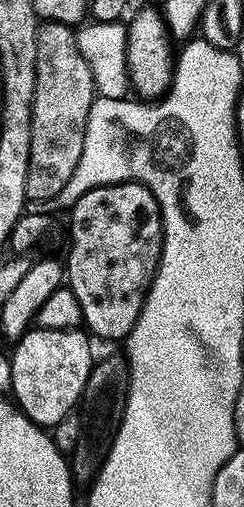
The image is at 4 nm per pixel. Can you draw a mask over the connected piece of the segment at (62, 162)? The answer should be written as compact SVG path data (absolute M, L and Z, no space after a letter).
M42 23L37 30L37 65L33 113L31 114L30 165L27 169L26 194L30 201L56 201L67 186L79 154L83 154L83 138L89 108L95 99L93 75L77 49L75 32L67 24Z

